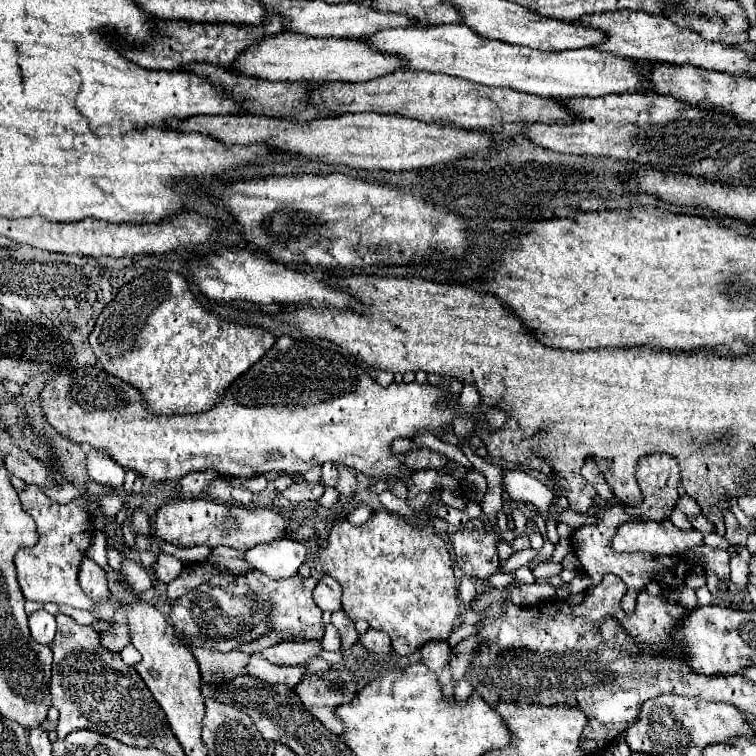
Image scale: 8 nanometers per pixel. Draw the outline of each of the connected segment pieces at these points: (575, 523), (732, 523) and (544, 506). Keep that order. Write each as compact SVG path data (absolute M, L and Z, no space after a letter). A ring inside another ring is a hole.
M563 510L557 514L557 522L563 522L563 524L569 524L571 528L579 528L583 524L593 524L595 518L593 516L587 516L587 514L577 514L573 510Z
M730 510L725 511L724 522L726 526L725 537L728 540L728 542L733 546L745 546L749 534L746 531L746 529L739 524L737 519L735 519L735 516L733 516ZM739 526L741 533L740 535L739 535Z
M501 468L503 490L511 502L525 502L539 508L539 512L547 512L553 506L555 492L547 488L541 480L519 468Z

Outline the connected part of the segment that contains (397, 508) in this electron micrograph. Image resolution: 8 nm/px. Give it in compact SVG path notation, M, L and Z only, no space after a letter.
M389 490L381 492L381 494L379 494L379 500L381 500L381 504L385 506L385 510L391 512L391 514L405 516L405 518L409 518L409 516L413 514L413 508L411 508L405 500L399 500L399 498L397 498L393 492L389 492Z

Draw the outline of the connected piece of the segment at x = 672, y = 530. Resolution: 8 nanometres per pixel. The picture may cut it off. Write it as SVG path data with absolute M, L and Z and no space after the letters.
M669 520L625 522L611 540L611 548L617 552L647 552L651 556L683 554L697 544L703 544L701 532L679 530Z

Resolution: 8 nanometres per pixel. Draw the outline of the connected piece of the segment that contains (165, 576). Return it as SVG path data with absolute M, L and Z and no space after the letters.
M161 552L157 556L157 562L155 562L155 578L159 582L163 582L163 584L169 584L181 572L181 568L183 568L183 562L181 560L177 560L171 554Z

